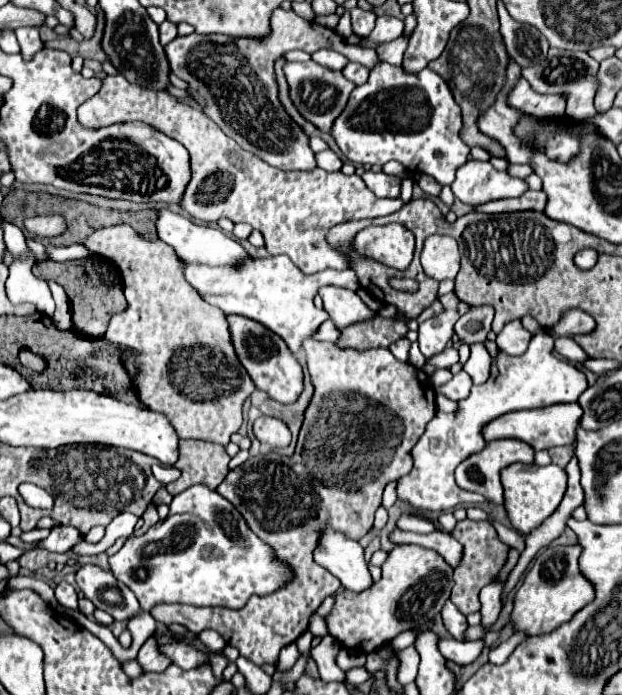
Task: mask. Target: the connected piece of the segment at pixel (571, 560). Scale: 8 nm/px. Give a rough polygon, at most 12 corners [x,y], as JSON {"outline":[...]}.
{"outline":[[581,546],[547,548],[515,594],[513,632],[549,634],[593,602]]}

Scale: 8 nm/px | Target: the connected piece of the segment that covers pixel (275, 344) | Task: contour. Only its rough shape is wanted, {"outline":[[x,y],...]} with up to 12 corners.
{"outline":[[229,314],[231,342],[255,386],[283,404],[303,372],[267,326]]}

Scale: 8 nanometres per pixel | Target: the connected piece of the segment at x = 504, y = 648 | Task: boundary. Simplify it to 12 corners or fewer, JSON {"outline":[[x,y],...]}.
{"outline":[[513,634],[509,640],[489,652],[491,664],[503,664],[509,654],[525,640],[523,634]]}

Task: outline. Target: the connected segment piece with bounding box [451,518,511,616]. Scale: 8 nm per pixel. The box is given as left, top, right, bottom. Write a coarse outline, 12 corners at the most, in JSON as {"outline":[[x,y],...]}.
{"outline":[[489,520],[457,522],[463,546],[451,600],[467,616],[511,548]]}

